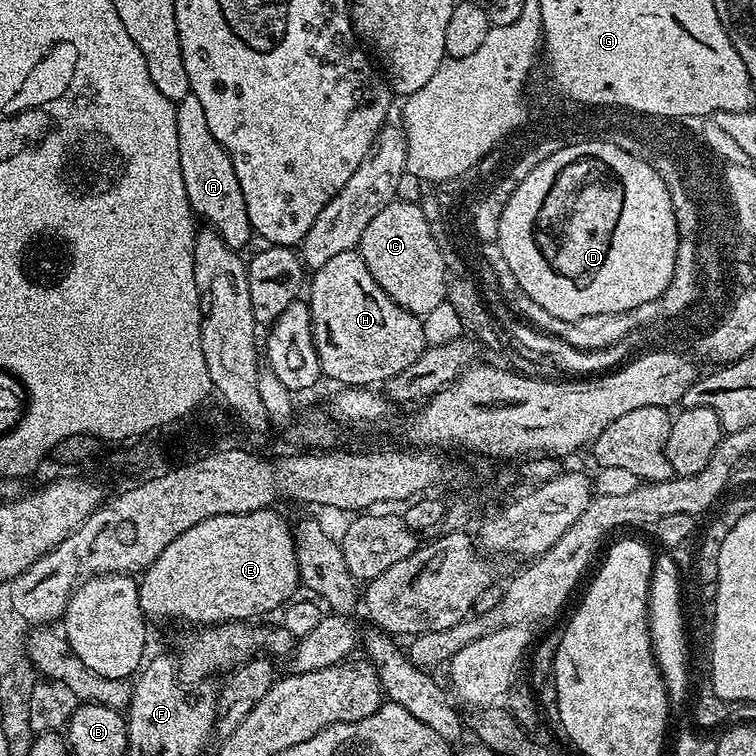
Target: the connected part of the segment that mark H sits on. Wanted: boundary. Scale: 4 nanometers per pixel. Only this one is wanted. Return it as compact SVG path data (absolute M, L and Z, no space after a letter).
M359 251L338 254L330 258L326 266L315 269L306 288L306 303L312 315L312 333L318 350L320 371L327 379L329 376L330 379L337 380L337 385L380 386L383 380L414 369L415 360L425 350L425 321L388 297L386 290L382 290L382 286L374 282L374 274L366 270L366 262Z

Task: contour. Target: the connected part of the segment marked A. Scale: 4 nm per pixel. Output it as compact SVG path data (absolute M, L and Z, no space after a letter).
M188 91L186 98L175 101L176 121L178 122L178 162L182 162L182 182L186 186L186 198L190 202L193 213L207 227L219 234L231 248L244 250L248 239L253 239L252 223L246 214L246 198L242 198L242 186L238 186L238 174L234 174L234 162L230 162L230 154L210 134L210 125L206 122L206 114L202 110L202 102L196 95Z

